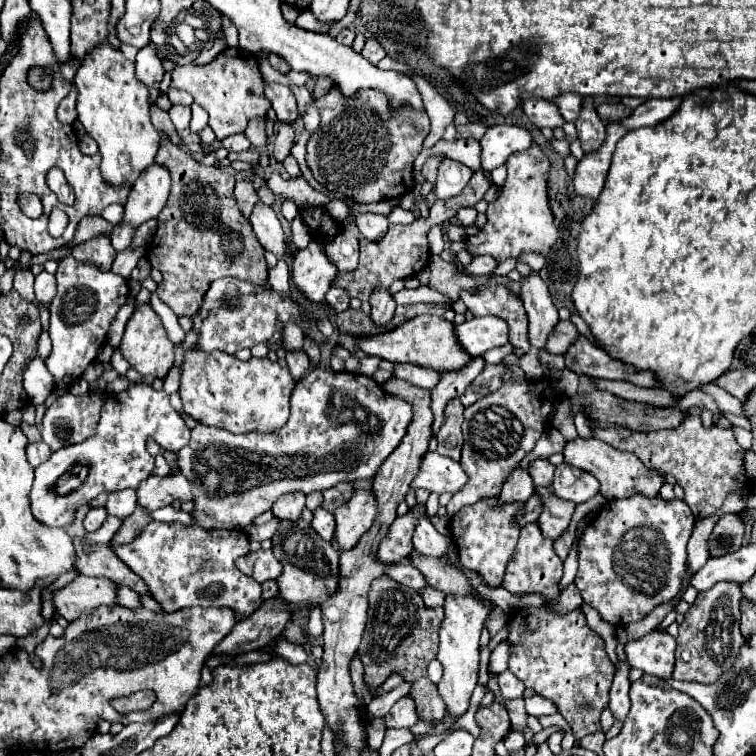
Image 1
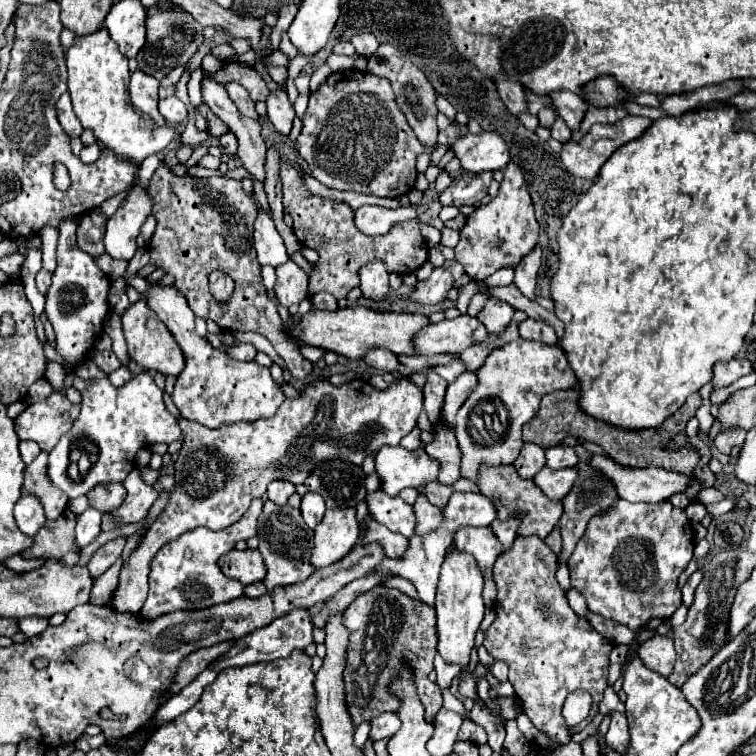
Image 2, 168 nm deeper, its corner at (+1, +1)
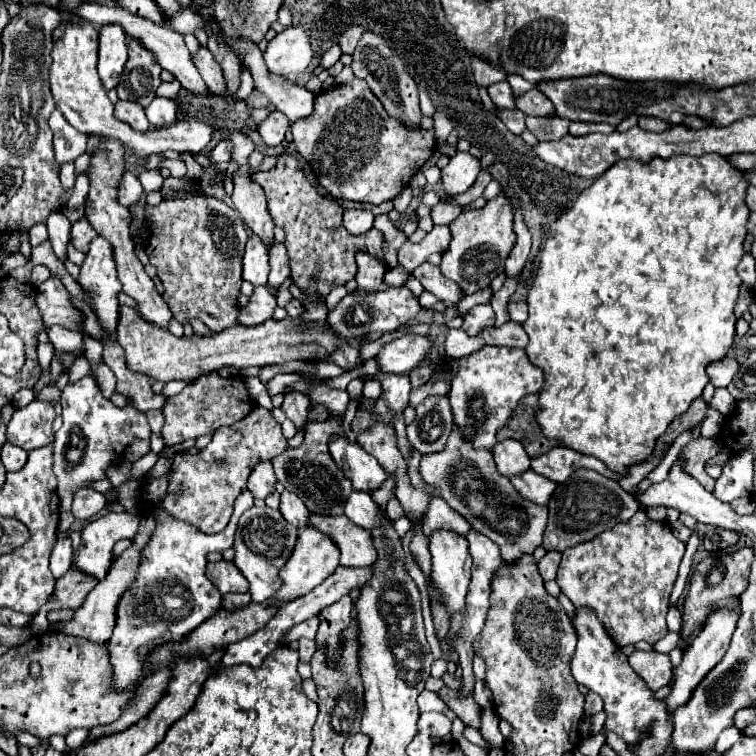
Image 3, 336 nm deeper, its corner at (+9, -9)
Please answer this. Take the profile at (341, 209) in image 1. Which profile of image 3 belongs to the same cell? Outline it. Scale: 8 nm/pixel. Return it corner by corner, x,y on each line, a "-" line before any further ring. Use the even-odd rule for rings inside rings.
346,210
344,212
344,228
354,236
368,232
372,228
372,222
374,222
374,214
368,210

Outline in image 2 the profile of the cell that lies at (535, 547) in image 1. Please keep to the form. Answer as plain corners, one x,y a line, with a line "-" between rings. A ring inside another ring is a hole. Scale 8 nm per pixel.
518,536
512,548
498,556
492,566
492,578
498,594
496,618
486,630
484,648
494,660
508,664
508,680
514,686
522,712
554,744
568,744
570,736
580,732
596,714
598,702
606,690
608,654
612,644
600,636
586,618
578,616
556,580
558,556
538,536
-
574,690
586,690
592,696
592,708
584,722
568,726
562,716
562,704

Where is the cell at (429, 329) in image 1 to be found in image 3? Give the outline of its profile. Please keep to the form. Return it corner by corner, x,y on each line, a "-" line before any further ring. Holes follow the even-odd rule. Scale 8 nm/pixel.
122,306
120,318
116,326
116,340
126,352
126,364
130,370
146,374
160,382
170,380
194,380
200,374
220,370
224,366
230,368
248,368
248,366
270,366
270,364
284,364
290,360
328,360
328,354
336,350
336,346
344,342
352,342
340,338
338,334
330,334
328,322
324,326
316,322
304,322
300,318
286,318
286,320
268,320
260,326
232,326
222,330
220,334
212,334
210,338
202,336
184,336
176,338
174,334
152,326
146,322
138,310

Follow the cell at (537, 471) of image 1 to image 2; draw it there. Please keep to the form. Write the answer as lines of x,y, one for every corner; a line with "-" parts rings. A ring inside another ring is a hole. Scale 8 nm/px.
526,442
520,450
520,456
514,462
514,468
520,476
524,478
534,478
536,472
540,472
540,468
544,468
544,450
532,442

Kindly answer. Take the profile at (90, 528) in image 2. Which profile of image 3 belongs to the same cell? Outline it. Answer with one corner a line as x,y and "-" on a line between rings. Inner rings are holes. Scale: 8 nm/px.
60,538
50,556
50,570
54,578
60,578
62,574
68,572
70,566
72,566
72,540

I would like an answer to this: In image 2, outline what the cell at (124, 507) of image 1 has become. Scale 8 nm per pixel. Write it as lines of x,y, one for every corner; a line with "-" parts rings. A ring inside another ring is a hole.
98,484
96,488
92,488
92,492
88,492
88,502
98,512
106,514
116,510
124,502
124,496
126,488
122,484

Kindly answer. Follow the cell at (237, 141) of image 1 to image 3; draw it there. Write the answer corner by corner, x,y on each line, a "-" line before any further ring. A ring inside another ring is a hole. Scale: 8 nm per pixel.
220,142
212,152
210,152
210,160
214,164
226,164
230,162
230,154
232,154
232,146
228,142

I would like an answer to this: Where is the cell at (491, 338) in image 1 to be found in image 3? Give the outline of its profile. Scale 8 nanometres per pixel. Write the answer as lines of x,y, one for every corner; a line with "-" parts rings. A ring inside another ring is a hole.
404,336
384,346
378,352
378,362
382,366
382,372
402,374
420,368
432,350
434,344
428,336

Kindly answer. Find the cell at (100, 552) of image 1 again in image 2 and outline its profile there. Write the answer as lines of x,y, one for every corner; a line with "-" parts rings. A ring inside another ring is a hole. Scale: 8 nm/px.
66,510
60,520
48,520
32,538
32,546
22,554
22,558
38,558
38,556
48,556
48,558
62,558
68,552
78,550
72,544
74,536
74,524
76,516

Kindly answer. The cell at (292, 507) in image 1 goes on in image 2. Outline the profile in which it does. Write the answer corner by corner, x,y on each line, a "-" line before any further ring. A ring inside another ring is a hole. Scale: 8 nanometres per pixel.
274,480
274,482
270,482
268,484
268,498
272,500
272,502
276,502
276,504
286,504
286,500
288,500
288,496
290,494
294,494
296,492
296,488
294,488
294,484
292,482
288,482
288,480

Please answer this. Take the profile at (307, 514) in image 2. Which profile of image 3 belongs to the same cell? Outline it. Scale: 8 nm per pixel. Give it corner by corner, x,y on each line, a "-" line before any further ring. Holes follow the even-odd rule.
282,492
282,500
280,500
280,512
282,516
294,526
294,528
308,528
308,514
312,514
304,502
300,502
300,498
296,498
296,494
290,492

